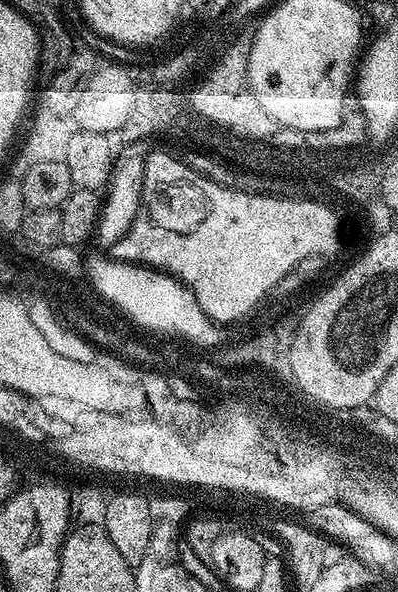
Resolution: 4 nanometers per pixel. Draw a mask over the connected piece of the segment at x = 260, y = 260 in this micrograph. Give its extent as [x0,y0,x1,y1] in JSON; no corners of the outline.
[109,151,341,325]

